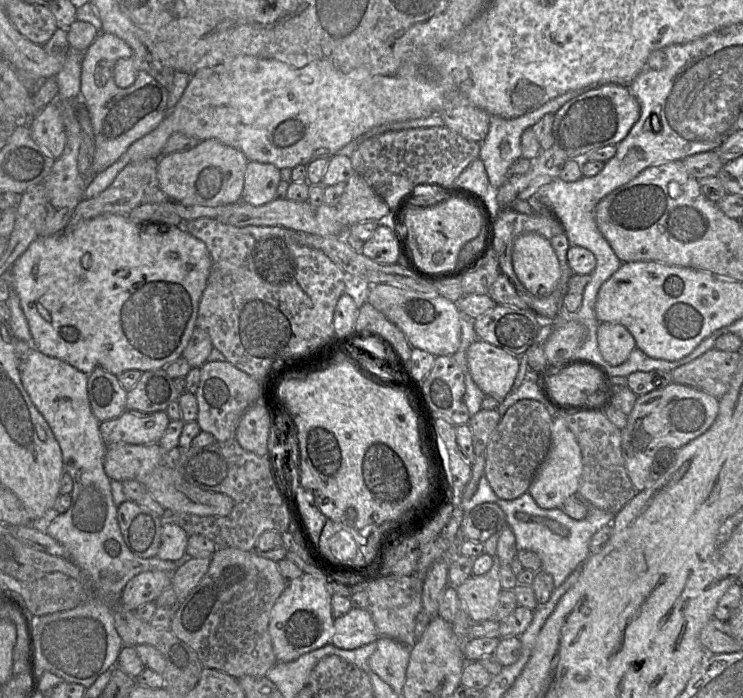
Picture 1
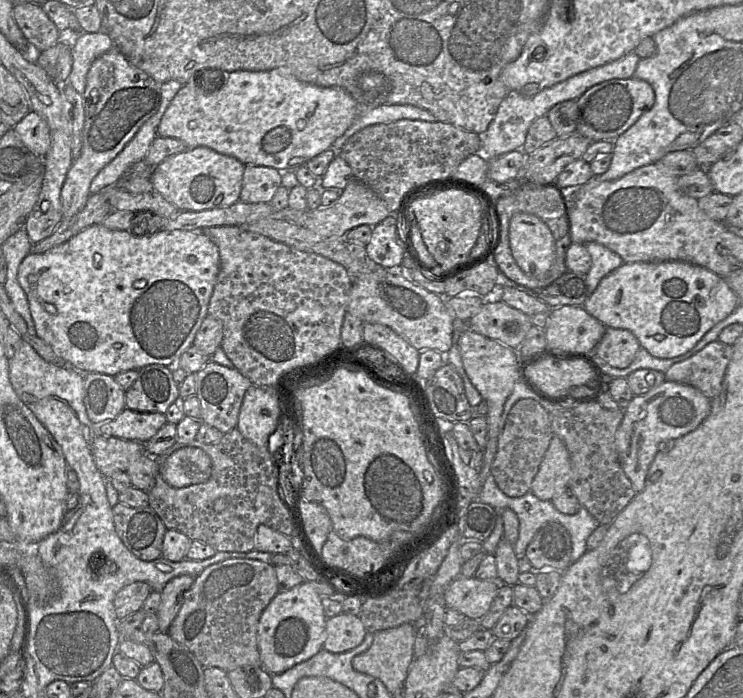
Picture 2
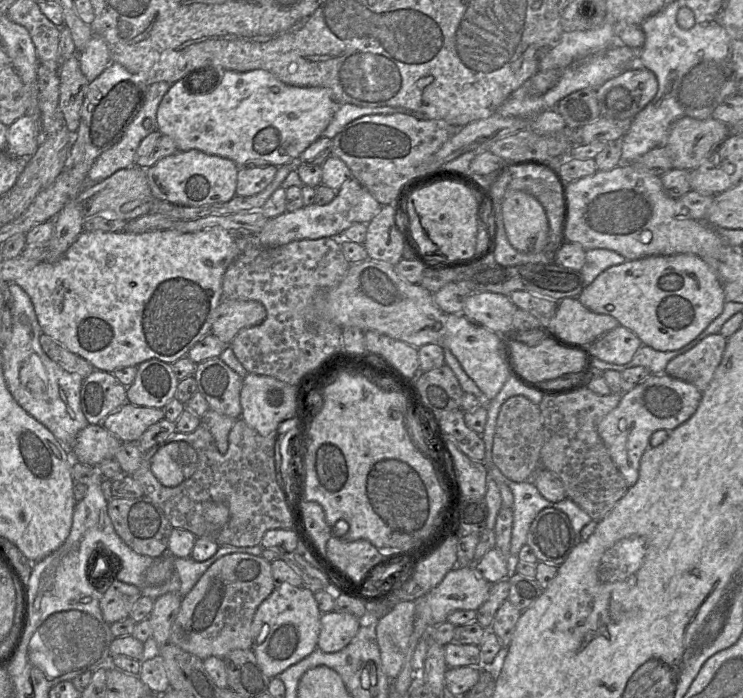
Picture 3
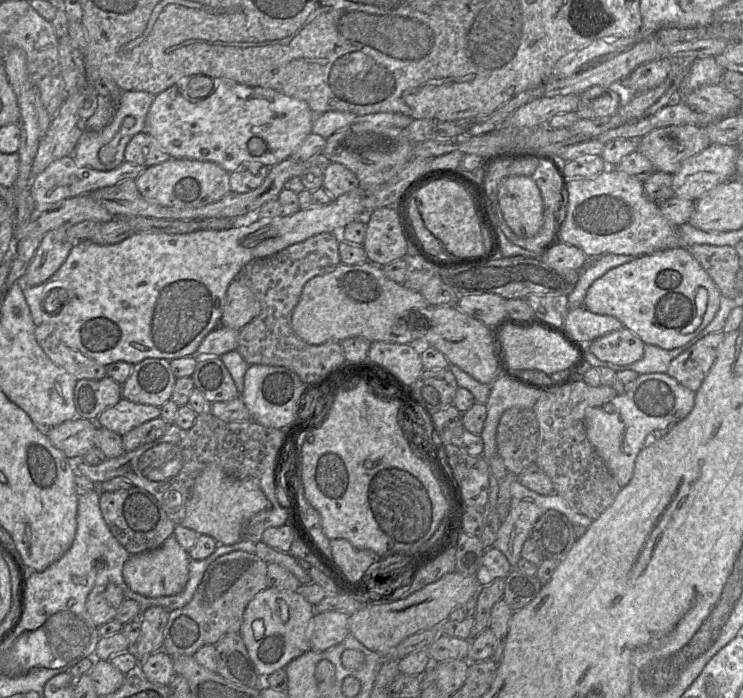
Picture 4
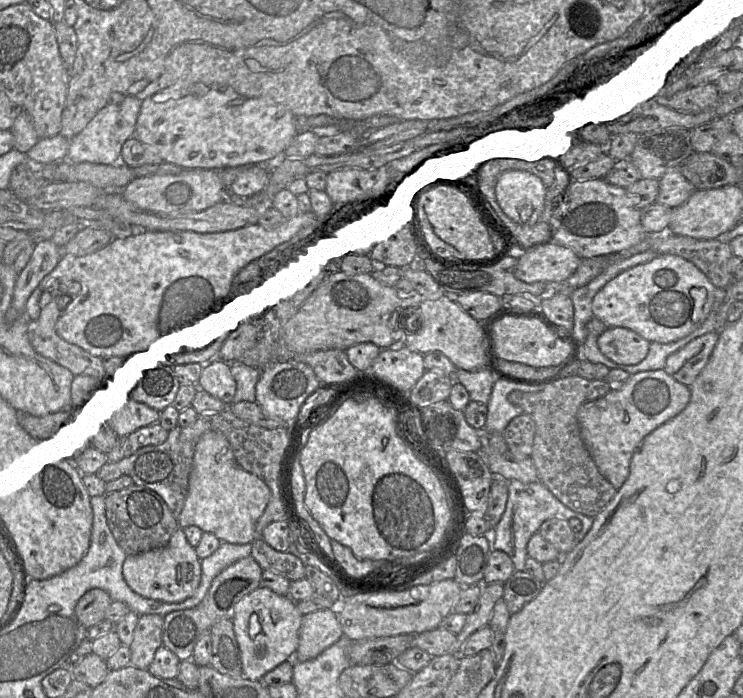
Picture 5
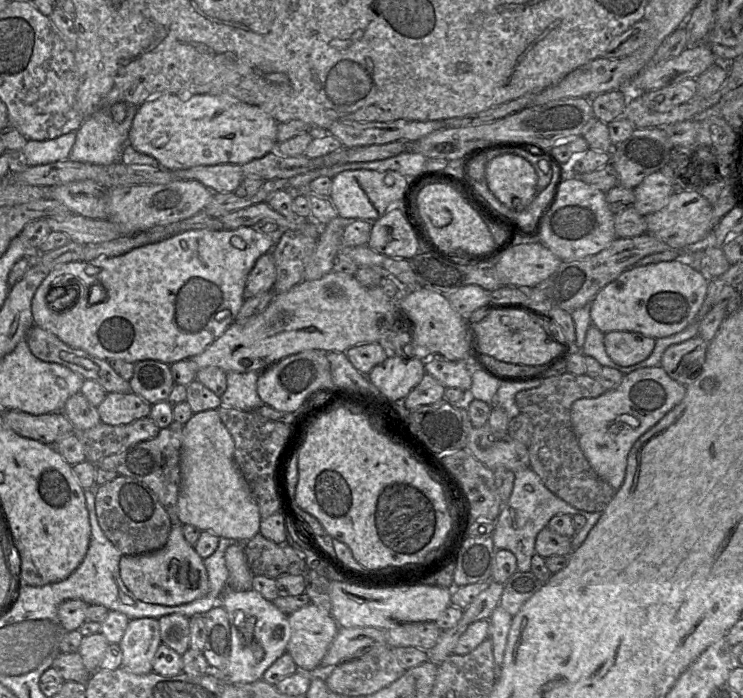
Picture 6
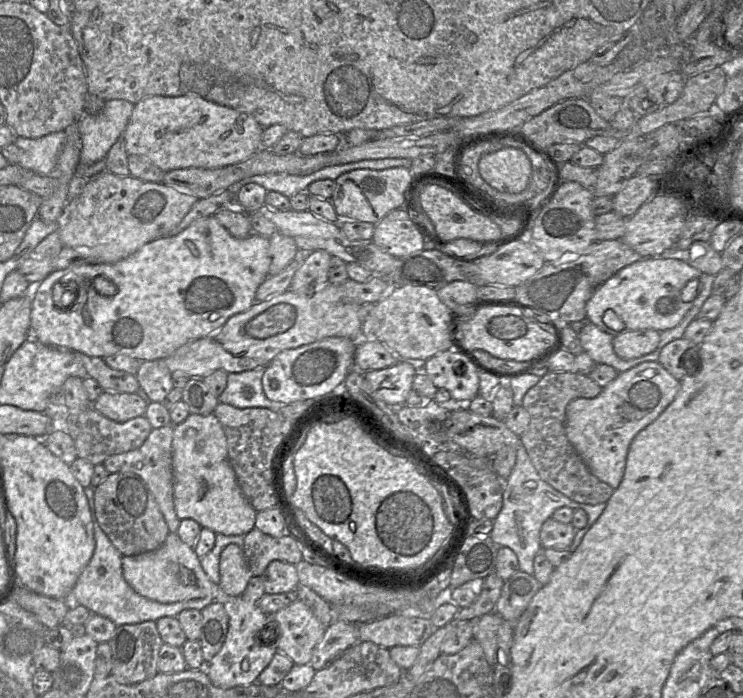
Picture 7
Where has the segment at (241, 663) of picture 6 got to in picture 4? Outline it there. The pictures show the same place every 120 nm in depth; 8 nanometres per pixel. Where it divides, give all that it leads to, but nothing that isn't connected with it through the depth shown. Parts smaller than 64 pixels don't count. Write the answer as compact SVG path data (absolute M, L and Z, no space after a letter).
M267 587L248 603L242 619L240 636L260 677L268 677L310 649L309 631L314 606L297 591Z

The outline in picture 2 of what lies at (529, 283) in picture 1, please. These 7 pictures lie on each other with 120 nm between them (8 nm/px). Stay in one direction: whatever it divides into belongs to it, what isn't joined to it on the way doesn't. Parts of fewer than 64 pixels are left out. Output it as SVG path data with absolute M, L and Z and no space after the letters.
M516 213L509 224L509 242L518 267L527 275L543 276L555 261L555 239L537 216Z

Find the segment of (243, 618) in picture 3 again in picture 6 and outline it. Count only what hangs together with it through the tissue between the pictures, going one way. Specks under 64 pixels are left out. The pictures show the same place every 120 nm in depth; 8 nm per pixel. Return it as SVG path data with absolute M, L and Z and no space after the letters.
M169 614L158 619L160 636L167 645L181 656L190 649L189 618L181 614Z

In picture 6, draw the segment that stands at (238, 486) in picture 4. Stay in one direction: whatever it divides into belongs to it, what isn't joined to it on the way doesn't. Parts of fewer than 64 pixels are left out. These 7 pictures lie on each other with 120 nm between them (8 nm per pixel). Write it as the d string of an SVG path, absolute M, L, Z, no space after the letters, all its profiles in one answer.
M217 409L193 413L184 424L177 515L181 524L193 525L219 537L250 540L260 533L258 503L235 461L234 440Z

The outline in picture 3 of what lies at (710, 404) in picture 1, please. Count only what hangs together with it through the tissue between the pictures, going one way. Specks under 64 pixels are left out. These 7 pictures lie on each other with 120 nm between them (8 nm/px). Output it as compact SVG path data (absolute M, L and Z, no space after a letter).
M651 374L634 389L621 394L617 407L597 424L597 432L626 484L632 487L639 477L640 460L650 447L650 438L657 430L673 430L687 421L697 410L702 397L693 384L667 374Z

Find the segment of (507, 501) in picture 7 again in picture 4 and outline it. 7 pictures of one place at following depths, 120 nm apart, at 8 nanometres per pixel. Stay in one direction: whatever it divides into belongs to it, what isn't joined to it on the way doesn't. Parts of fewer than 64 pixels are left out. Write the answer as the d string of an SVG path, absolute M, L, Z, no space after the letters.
M514 479L510 485L510 508L506 518L501 522L498 532L496 534L496 540L493 546L500 550L507 558L510 566L516 567L517 562L521 558L520 552L525 540L530 536L531 530L538 520L538 518L547 510L555 509L563 513L572 524L582 525L586 528L592 523L592 519L589 517L575 512L571 509L566 501L557 493L550 495L538 494L524 485L522 485L517 479Z

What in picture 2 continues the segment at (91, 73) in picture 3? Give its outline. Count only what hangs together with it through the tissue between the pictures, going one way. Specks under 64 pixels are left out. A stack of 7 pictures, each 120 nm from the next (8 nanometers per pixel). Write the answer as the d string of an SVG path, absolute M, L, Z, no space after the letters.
M103 31L85 32L74 36L70 46L73 62L67 83L82 95L86 87L86 76L92 63L114 48L113 41Z

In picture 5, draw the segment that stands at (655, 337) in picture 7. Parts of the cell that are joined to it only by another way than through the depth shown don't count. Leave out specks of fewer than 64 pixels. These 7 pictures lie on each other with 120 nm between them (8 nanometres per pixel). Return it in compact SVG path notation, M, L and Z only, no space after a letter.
M608 327L597 338L604 356L617 364L635 365L643 361L651 341L624 327Z

